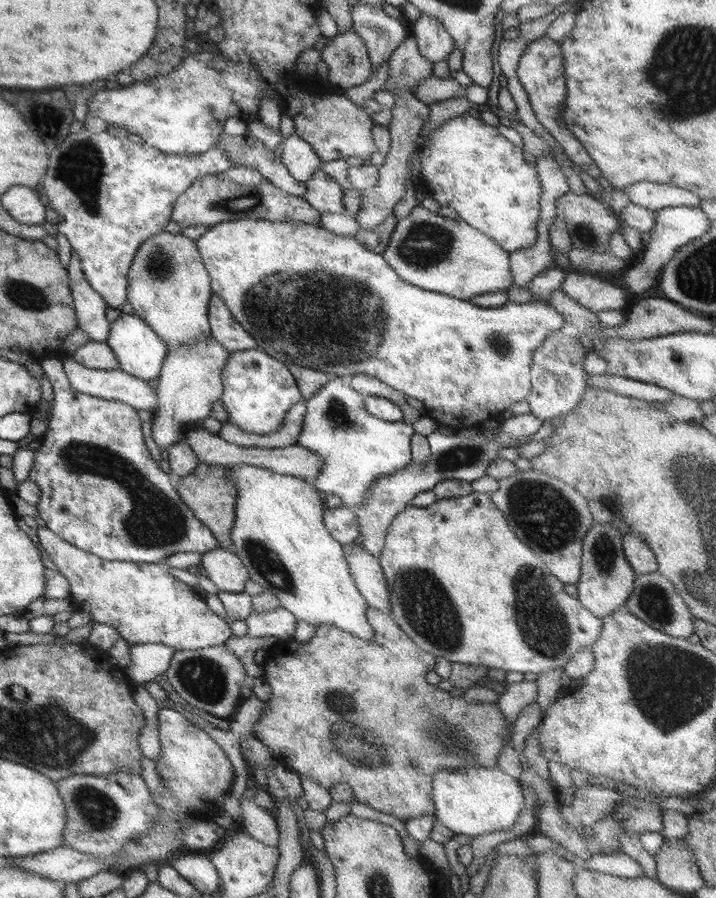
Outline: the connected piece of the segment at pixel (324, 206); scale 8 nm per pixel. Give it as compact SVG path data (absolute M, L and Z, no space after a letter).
M321 168L315 170L315 175L305 183L306 192L302 198L319 213L331 212L342 214L346 210L343 205L345 191L334 182Z

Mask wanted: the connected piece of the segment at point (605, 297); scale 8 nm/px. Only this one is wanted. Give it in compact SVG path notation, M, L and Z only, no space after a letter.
M574 270L567 273L561 289L572 300L597 313L604 310L621 310L624 304L626 306L627 290L614 283Z

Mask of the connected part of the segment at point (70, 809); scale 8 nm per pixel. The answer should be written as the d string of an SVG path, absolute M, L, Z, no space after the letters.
M118 769L99 777L73 774L58 781L57 787L67 812L62 847L73 848L98 859L118 860L123 844L147 833L159 817L153 795L141 775L134 771Z

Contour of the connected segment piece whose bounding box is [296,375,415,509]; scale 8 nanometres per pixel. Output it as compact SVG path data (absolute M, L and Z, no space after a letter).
M331 375L328 384L322 390L312 395L305 401L307 411L303 416L304 426L300 432L300 438L296 444L304 446L304 449L316 453L322 459L320 474L315 477L312 483L314 489L322 496L334 495L340 498L343 507L353 509L368 499L368 493L372 489L375 480L382 475L390 475L396 471L402 471L412 461L411 443L415 431L410 423L387 422L379 419L366 410L363 395L356 392L348 383L347 379Z

